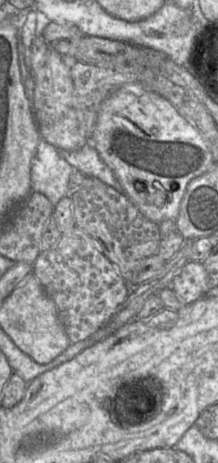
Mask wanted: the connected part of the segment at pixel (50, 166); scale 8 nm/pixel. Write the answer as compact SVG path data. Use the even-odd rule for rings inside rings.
M41 138L31 164L31 188L33 191L46 196L52 205L55 206L60 199L70 194L68 182L73 169L74 167L59 154L56 147Z

